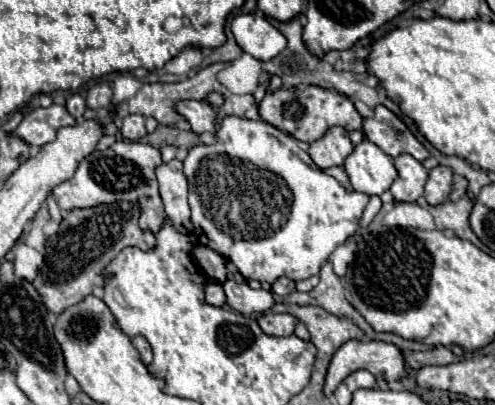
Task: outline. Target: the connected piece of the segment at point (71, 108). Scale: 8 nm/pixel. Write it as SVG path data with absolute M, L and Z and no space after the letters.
M72 94L72 96L66 100L66 110L68 110L78 122L82 122L82 120L84 120L82 114L84 114L84 110L86 110L84 98L82 98L80 94Z

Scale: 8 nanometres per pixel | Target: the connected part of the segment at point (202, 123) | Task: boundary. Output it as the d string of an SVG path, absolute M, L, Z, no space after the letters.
M180 100L176 102L176 112L186 118L190 130L196 134L214 132L216 130L216 112L208 102L202 100Z

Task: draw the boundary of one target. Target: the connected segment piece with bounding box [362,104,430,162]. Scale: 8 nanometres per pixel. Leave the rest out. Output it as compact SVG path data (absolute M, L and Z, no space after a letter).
M378 104L374 108L372 118L364 118L362 132L366 140L374 142L388 156L396 158L398 154L410 154L416 160L426 160L430 152L422 146L422 142L406 128L402 118L398 118L392 110Z

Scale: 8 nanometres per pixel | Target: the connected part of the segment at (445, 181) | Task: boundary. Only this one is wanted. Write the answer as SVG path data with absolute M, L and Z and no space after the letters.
M436 166L428 174L428 182L424 188L424 196L428 204L442 204L452 190L452 168Z

